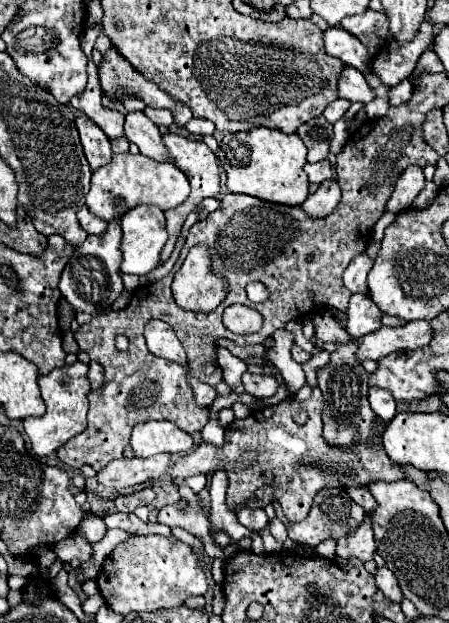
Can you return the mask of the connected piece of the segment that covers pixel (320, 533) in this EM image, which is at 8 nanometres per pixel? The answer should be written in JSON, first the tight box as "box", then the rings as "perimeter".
{"box":[273,487,365,549],"perimeter":[[[325,487],[321,489],[321,493],[317,493],[317,497],[313,499],[313,507],[309,511],[309,515],[305,517],[305,521],[299,523],[291,523],[287,521],[283,509],[279,503],[273,503],[275,511],[277,511],[277,519],[283,521],[283,525],[287,527],[289,539],[293,539],[297,545],[315,549],[319,543],[323,543],[325,539],[339,539],[345,533],[353,533],[353,529],[357,529],[357,525],[361,525],[361,521],[365,519],[365,513],[361,513],[361,505],[357,505],[345,489],[337,489],[337,487]]]}

